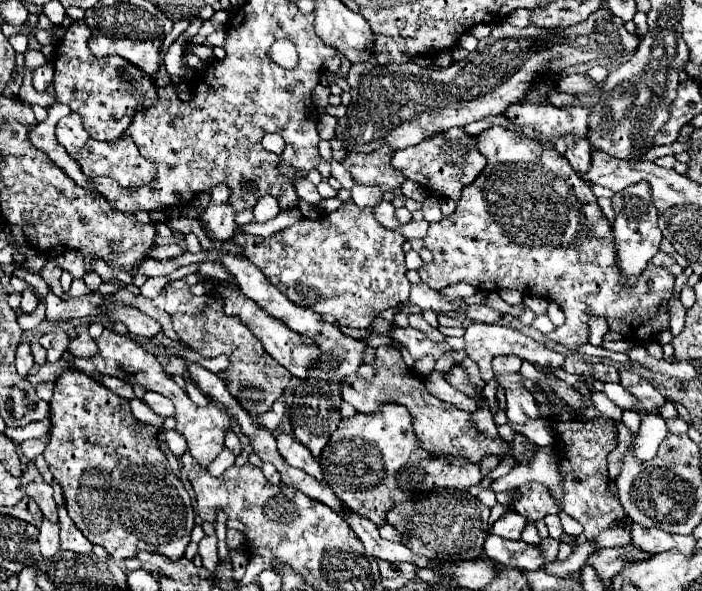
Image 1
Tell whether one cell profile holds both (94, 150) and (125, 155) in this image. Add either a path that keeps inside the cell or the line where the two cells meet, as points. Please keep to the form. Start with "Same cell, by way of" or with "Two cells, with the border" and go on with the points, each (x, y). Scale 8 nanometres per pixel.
Same cell, by way of (110, 152)

